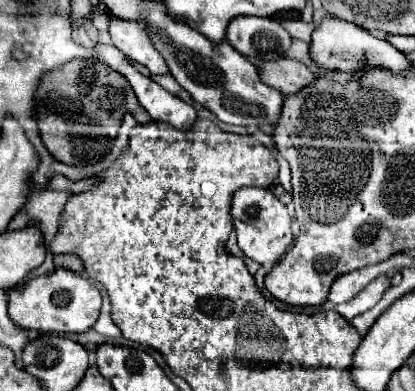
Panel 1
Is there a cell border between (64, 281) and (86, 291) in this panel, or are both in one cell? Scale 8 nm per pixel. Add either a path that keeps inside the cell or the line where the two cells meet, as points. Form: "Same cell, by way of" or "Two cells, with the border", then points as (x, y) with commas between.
Same cell, by way of (75, 281)

